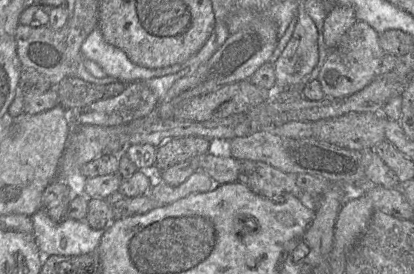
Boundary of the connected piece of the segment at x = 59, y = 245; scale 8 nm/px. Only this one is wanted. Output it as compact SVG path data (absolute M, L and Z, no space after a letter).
M44 209L31 217L33 237L40 253L49 256L81 256L97 250L104 230L91 228L85 220L66 218L56 223Z

